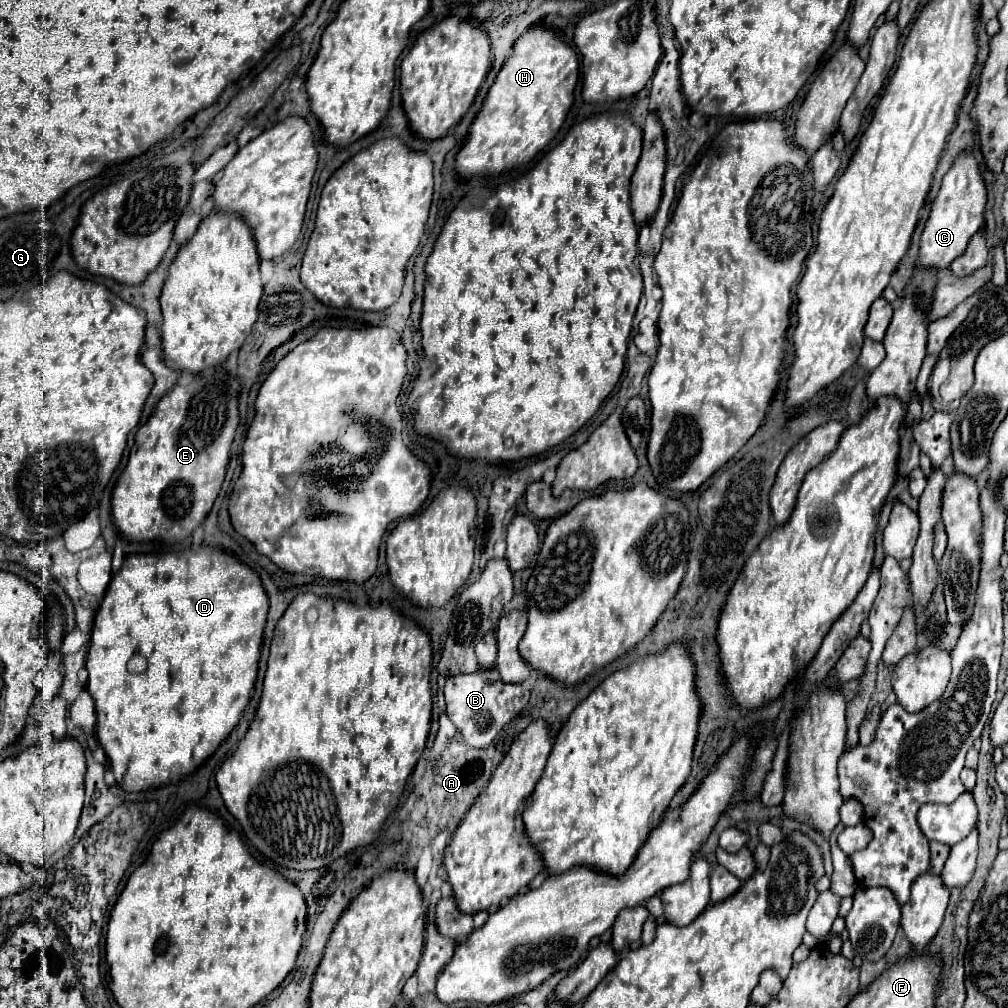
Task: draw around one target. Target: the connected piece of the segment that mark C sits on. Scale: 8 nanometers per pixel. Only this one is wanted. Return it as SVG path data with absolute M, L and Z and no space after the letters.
M966 151L954 161L952 169L942 179L940 193L932 203L930 217L922 231L918 265L934 267L938 271L948 269L950 263L966 251L972 235L982 229L984 207L986 207L986 185L980 175L980 161L974 159L972 151Z

